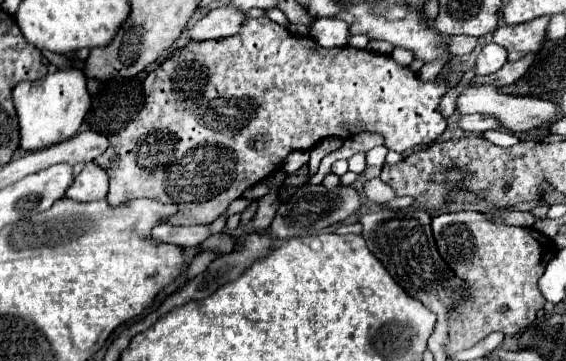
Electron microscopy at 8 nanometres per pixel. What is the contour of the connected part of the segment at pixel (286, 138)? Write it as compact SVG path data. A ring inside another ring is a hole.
M269 17L249 19L249 21L245 21L239 35L225 37L225 39L213 39L213 41L191 41L183 49L177 49L173 55L169 55L167 61L161 63L155 71L151 71L143 83L143 91L145 91L143 109L125 129L121 129L119 133L109 137L109 149L103 155L99 155L95 159L95 163L101 165L111 177L109 193L107 193L109 205L121 205L123 201L129 201L129 199L147 197L147 199L157 199L161 203L175 203L179 207L179 211L167 219L173 225L209 225L229 207L231 201L241 197L245 189L261 183L273 171L279 171L281 163L285 161L285 157L289 153L309 151L313 145L317 145L319 141L323 141L327 137L347 139L349 135L355 135L361 131L381 133L387 149L393 149L397 153L405 153L405 151L413 149L415 145L433 143L447 127L447 119L439 111L439 103L441 103L441 97L447 93L447 87L449 87L449 81L445 81L445 73L439 75L435 81L425 83L409 67L395 63L389 55L377 55L371 51L355 49L355 47L321 49L321 45L317 45L311 37L295 37L285 27L271 21ZM381 125L385 125L387 131L381 131Z

